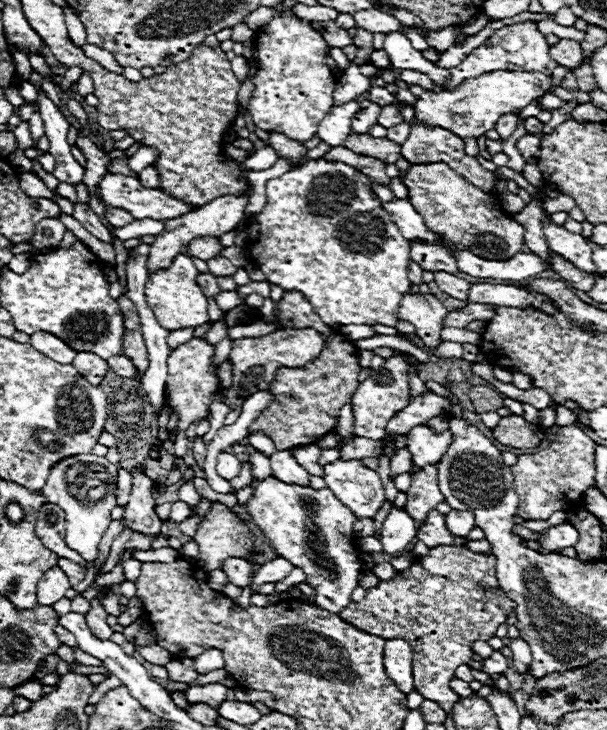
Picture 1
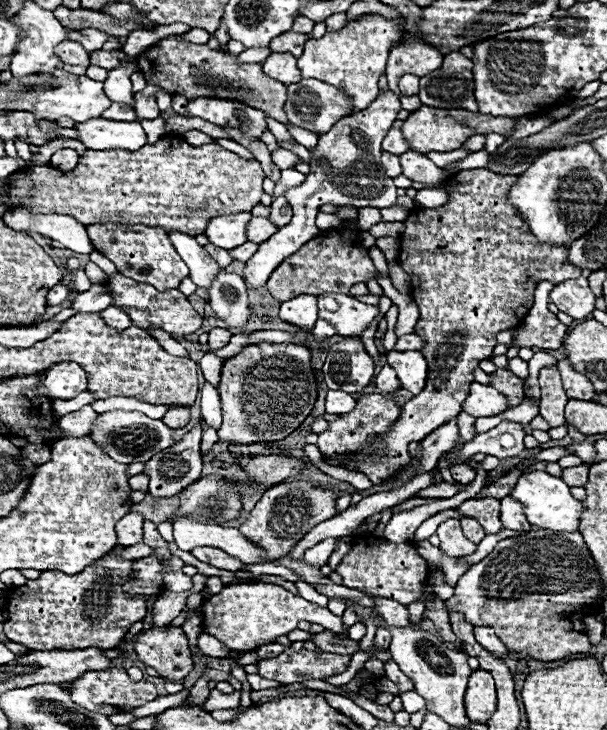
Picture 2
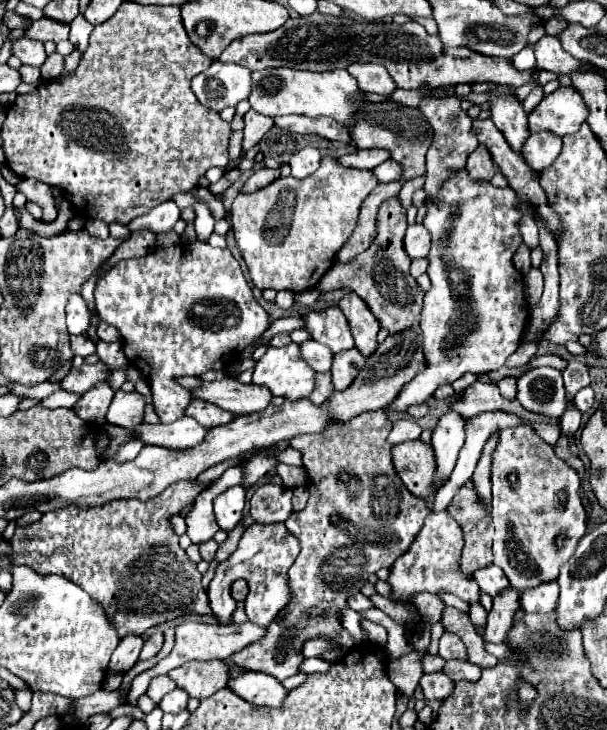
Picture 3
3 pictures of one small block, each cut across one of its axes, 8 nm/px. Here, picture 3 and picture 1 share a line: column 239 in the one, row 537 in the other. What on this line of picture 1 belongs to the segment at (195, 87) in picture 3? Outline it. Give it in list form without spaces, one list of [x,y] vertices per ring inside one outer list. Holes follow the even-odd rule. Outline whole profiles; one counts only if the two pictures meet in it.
[[[78,454],[74,458],[58,462],[58,466],[50,470],[46,486],[42,488],[46,500],[62,506],[62,510],[66,512],[68,524],[64,542],[72,550],[76,550],[86,562],[94,562],[98,558],[98,544],[112,522],[110,512],[116,506],[116,476],[118,468],[110,464],[106,458],[94,454]],[[96,488],[100,490],[100,496],[92,494]]]

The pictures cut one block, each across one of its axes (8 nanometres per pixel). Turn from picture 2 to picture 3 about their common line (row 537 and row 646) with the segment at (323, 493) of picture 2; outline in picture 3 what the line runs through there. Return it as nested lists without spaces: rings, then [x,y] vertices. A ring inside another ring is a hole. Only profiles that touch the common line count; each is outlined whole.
[[[376,410],[372,414],[360,414],[352,418],[348,426],[328,426],[324,434],[304,434],[290,440],[292,446],[304,450],[302,460],[304,468],[308,470],[306,490],[310,494],[306,508],[292,512],[286,520],[288,532],[300,540],[300,556],[288,572],[292,600],[272,620],[272,624],[266,628],[266,634],[258,642],[252,642],[244,650],[236,652],[230,662],[246,670],[270,674],[280,682],[298,674],[300,664],[304,662],[304,642],[308,638],[334,638],[340,634],[344,630],[340,612],[348,606],[348,598],[360,592],[360,588],[368,582],[368,574],[382,566],[392,566],[394,560],[402,556],[414,542],[426,516],[430,514],[430,502],[410,494],[396,476],[390,458],[392,446],[386,442],[390,428],[392,422],[384,418],[382,410]]]

